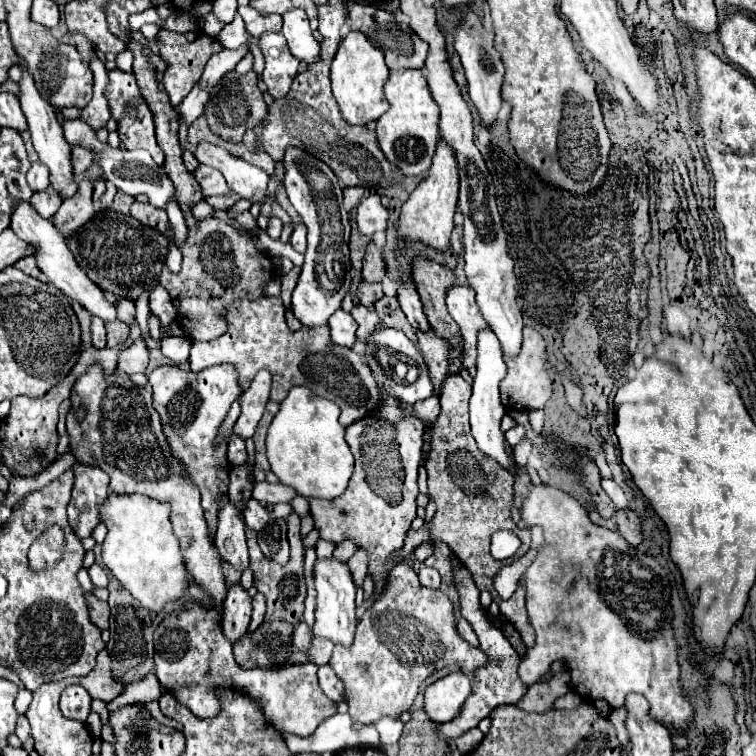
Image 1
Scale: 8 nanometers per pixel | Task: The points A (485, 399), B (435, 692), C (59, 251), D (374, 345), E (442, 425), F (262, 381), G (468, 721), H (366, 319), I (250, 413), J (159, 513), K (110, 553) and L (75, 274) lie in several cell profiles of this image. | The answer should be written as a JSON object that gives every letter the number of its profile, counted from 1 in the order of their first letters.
{"A":1,"B":2,"C":3,"D":4,"E":5,"F":6,"G":7,"H":8,"I":6,"J":9,"K":9,"L":3}

